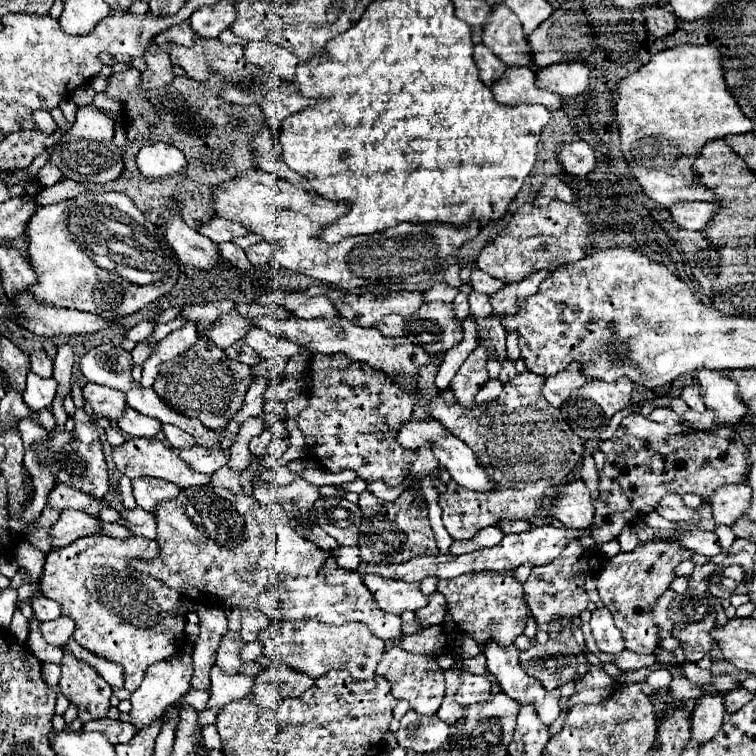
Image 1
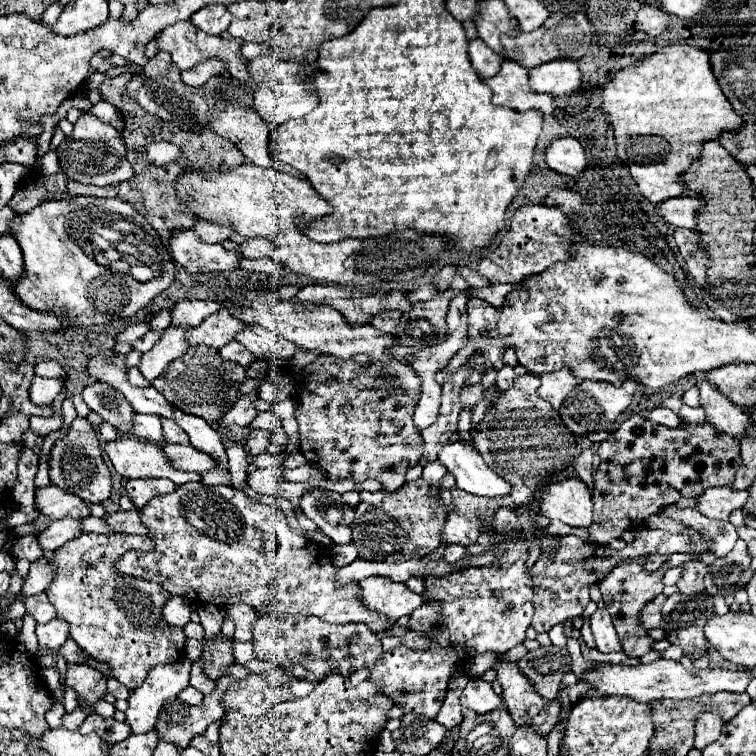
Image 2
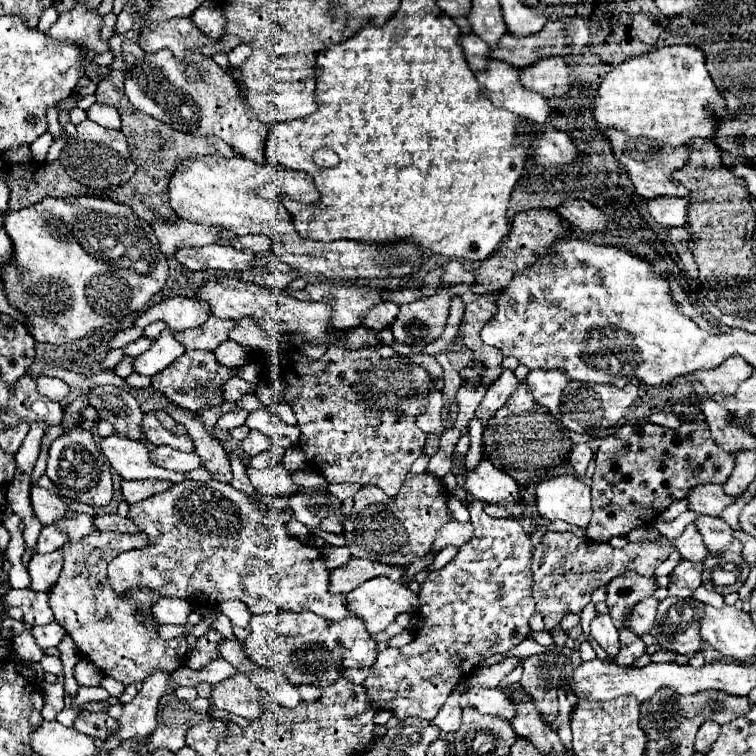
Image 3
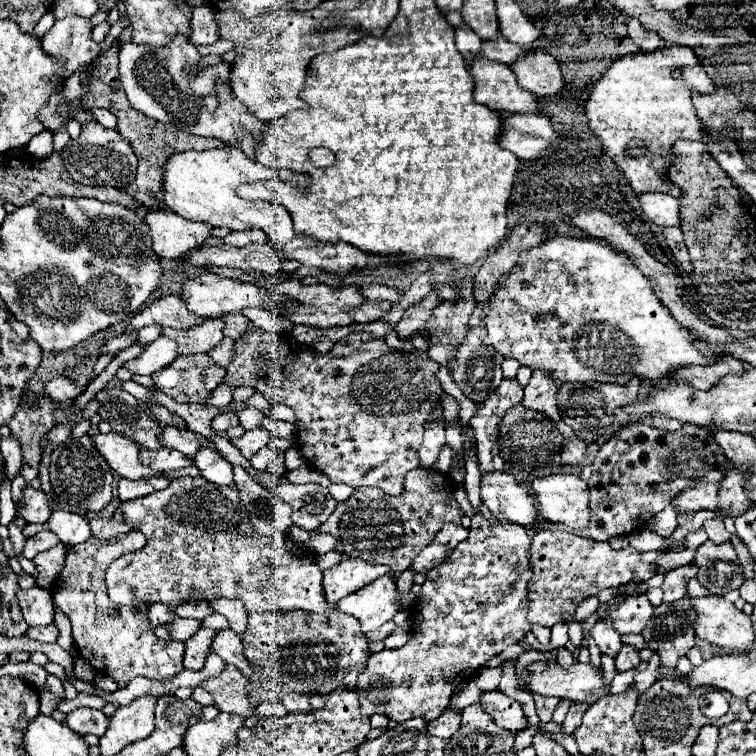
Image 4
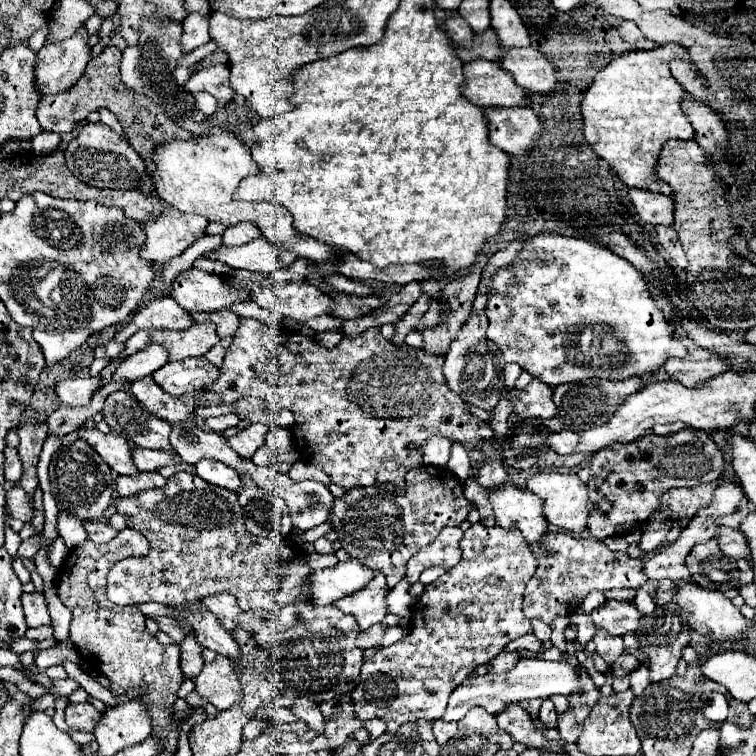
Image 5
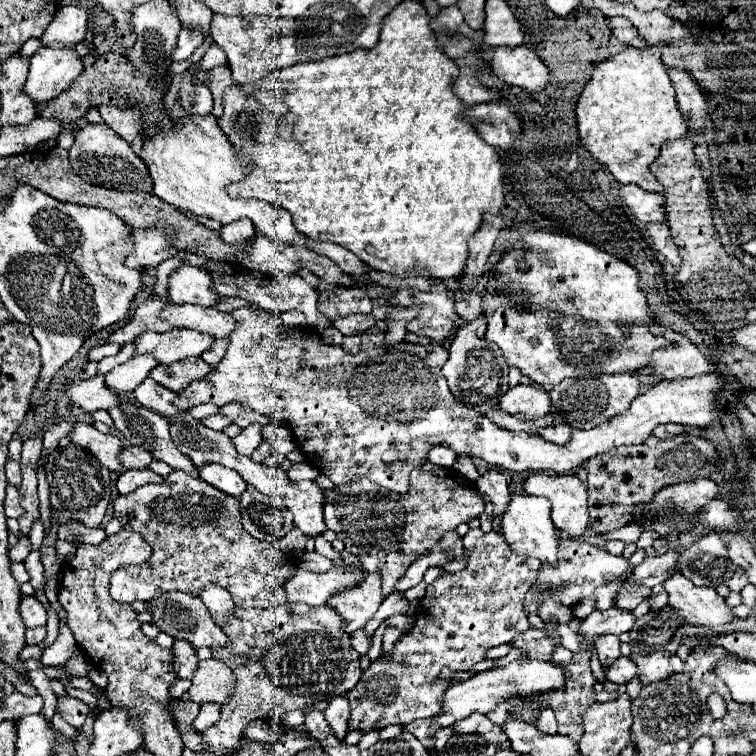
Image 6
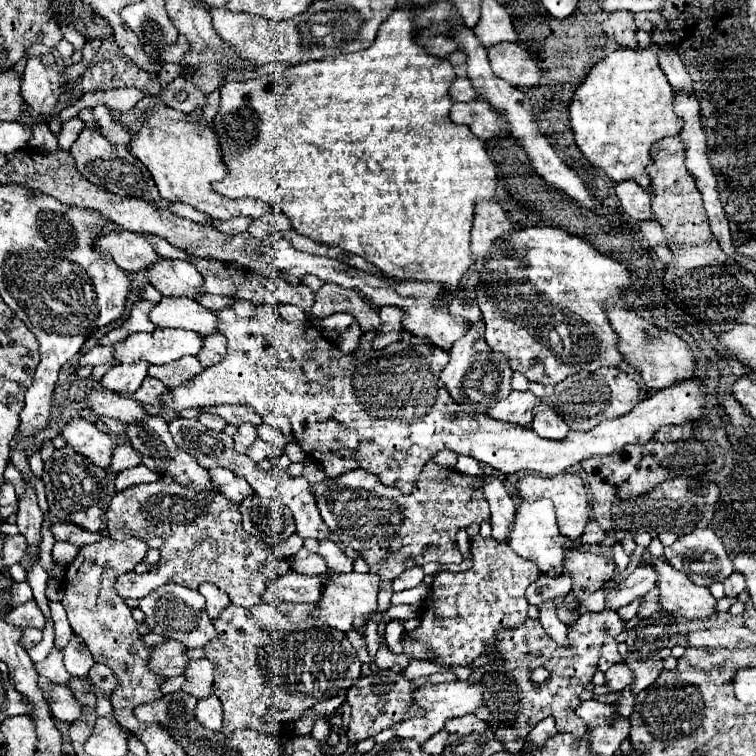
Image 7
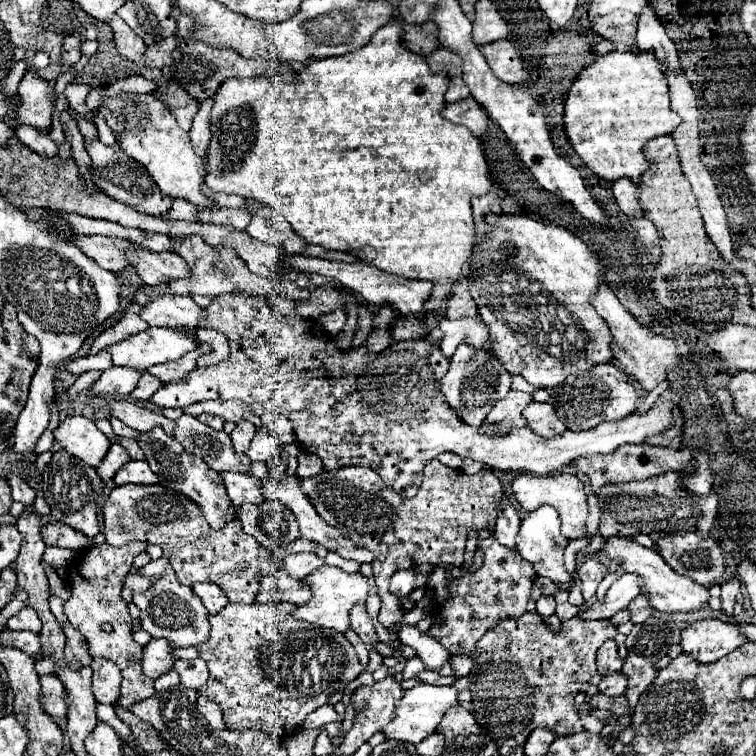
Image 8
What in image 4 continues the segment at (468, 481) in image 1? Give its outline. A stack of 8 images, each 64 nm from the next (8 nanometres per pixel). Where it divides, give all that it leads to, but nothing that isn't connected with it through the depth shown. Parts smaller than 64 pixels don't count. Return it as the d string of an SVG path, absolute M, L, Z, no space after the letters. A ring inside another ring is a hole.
M484 472L480 480L480 498L498 520L508 520L530 528L536 522L536 508L530 488L518 484L514 474Z

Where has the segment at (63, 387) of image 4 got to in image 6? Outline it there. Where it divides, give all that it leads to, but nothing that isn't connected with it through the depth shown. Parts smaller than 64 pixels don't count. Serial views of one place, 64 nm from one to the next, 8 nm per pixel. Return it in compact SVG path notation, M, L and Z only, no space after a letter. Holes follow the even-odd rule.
M102 374L80 380L80 382L70 382L64 388L64 394L72 404L76 404L86 412L110 410L110 406L116 404L116 394L108 390Z

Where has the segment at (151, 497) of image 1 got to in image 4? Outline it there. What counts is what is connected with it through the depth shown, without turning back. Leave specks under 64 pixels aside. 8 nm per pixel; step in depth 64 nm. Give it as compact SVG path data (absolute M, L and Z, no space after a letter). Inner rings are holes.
M120 478L118 492L120 492L120 500L126 502L126 500L154 494L154 492L164 490L168 486L170 486L168 478L146 478L146 480L124 480L124 478Z

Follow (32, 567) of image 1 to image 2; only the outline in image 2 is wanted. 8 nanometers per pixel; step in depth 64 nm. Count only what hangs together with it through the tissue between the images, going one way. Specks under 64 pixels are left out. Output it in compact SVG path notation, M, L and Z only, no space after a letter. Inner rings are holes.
M24 536L24 538L20 538L20 540L16 542L12 554L14 554L18 560L22 560L22 558L28 560L30 564L38 562L40 558L44 558L44 550L40 548L36 536Z

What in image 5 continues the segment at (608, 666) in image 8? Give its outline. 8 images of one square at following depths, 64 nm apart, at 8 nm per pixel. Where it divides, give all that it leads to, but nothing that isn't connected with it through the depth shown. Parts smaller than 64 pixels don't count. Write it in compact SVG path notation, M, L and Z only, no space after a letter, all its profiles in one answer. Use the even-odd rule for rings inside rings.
M604 628L596 630L596 634L594 634L592 640L594 640L594 644L596 644L596 652L598 652L608 664L612 664L612 662L624 652L622 638L608 634Z

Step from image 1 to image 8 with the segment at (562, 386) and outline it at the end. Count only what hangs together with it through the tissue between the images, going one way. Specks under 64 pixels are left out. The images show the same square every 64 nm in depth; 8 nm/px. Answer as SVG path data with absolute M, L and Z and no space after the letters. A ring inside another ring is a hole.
M512 390L504 400L500 400L496 406L492 406L492 410L486 416L486 422L488 424L498 422L502 432L508 432L512 426L522 428L522 426L526 426L526 418L522 416L522 410L530 402L532 402L532 394Z

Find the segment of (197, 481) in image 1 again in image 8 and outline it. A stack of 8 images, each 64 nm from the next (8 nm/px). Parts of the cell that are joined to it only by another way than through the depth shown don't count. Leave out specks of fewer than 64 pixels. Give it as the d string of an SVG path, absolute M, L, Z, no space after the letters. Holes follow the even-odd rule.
M84 416L66 418L56 430L54 438L76 458L84 460L90 466L98 466L110 448L110 438L106 438L92 420Z

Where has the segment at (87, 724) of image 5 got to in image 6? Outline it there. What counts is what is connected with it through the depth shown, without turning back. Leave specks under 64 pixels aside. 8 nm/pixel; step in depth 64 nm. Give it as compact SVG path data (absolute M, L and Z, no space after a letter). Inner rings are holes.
M66 696L62 702L58 702L58 712L62 714L62 718L68 724L72 724L76 730L80 730L82 724L86 722L88 714L90 714L90 708L82 700L72 698L72 696Z

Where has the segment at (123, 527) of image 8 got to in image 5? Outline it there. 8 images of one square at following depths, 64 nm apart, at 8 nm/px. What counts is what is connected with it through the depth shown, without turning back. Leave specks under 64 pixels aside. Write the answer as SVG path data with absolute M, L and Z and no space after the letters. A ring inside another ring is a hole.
M178 472L164 488L140 492L138 496L128 496L118 500L118 512L128 518L128 528L140 530L148 542L148 556L126 558L116 562L108 572L108 600L114 604L142 604L160 602L166 606L176 606L188 600L202 600L212 594L228 592L236 596L242 610L280 610L282 606L312 604L310 576L312 568L306 562L306 554L296 550L283 536L264 538L250 534L244 526L242 508L238 504L238 494L202 480L196 474Z

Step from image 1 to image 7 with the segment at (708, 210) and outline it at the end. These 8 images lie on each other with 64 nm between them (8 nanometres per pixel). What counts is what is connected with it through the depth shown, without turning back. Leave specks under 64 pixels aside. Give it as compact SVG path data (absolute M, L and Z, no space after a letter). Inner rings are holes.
M620 182L616 184L616 194L624 206L624 210L634 218L634 220L652 220L652 194L642 190L634 182Z

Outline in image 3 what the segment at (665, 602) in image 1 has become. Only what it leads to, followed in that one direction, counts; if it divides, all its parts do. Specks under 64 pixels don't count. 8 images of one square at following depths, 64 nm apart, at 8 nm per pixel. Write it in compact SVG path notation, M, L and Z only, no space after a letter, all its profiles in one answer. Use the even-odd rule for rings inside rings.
M646 598L646 600L638 602L634 612L632 612L630 630L636 632L636 634L650 632L650 628L656 622L656 608L658 608L658 600L656 598Z

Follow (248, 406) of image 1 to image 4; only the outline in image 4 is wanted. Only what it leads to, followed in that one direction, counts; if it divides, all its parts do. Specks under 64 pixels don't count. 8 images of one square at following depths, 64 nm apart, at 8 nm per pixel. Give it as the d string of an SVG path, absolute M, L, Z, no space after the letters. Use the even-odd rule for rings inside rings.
M220 414L220 416L216 416L214 420L212 420L212 428L216 430L216 432L226 432L228 428L232 428L232 426L238 426L240 424L240 420L238 420L238 414Z

